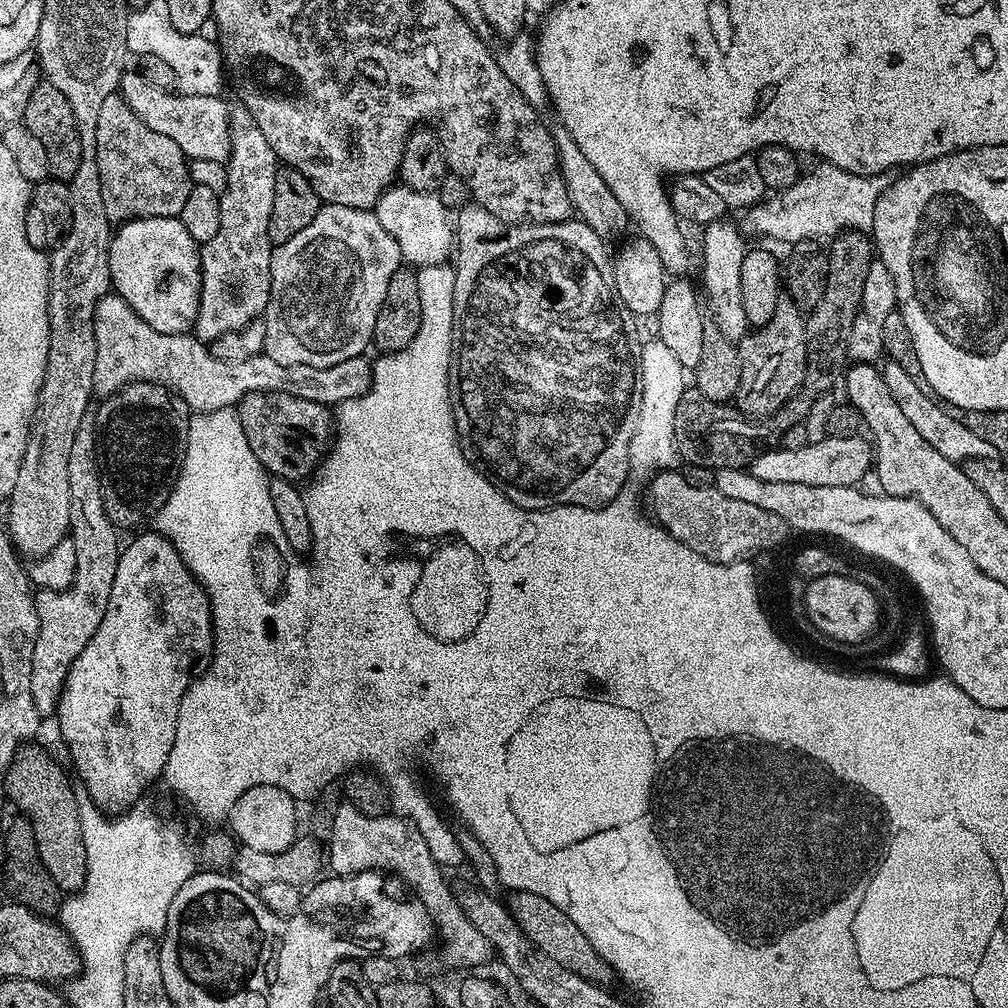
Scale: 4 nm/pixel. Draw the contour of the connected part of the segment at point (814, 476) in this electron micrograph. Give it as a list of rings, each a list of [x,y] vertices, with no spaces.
[[[860,434],[847,436],[846,438],[834,438],[833,436],[827,435],[824,437],[822,442],[814,442],[813,444],[808,443],[806,446],[802,446],[802,450],[786,450],[783,446],[776,446],[776,449],[774,449],[773,452],[765,452],[764,450],[757,455],[753,455],[750,463],[750,471],[752,472],[754,478],[762,478],[762,482],[798,482],[802,486],[846,486],[847,488],[850,488],[859,485],[861,483],[859,480],[862,479],[867,472],[869,475],[870,469],[874,464],[873,445],[869,443],[867,439],[864,441],[862,437],[863,435]]]

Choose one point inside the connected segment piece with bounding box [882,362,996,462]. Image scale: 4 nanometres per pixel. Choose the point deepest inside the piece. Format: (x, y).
(952, 439)

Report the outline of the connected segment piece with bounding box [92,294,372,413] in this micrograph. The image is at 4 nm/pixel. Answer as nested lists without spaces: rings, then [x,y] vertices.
[[[115,294],[103,296],[98,301],[92,325],[99,340],[96,384],[101,391],[107,392],[132,377],[144,376],[151,383],[164,380],[184,392],[200,413],[232,408],[248,392],[285,392],[298,398],[310,398],[310,402],[335,406],[366,394],[372,384],[372,364],[364,356],[346,358],[346,362],[325,368],[282,366],[274,362],[274,358],[263,354],[242,362],[216,360],[205,341],[183,332],[162,334],[154,330],[145,320],[138,318],[138,314],[134,314],[121,296]]]

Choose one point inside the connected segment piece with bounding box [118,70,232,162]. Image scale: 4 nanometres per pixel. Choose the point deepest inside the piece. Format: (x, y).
(199, 124)

